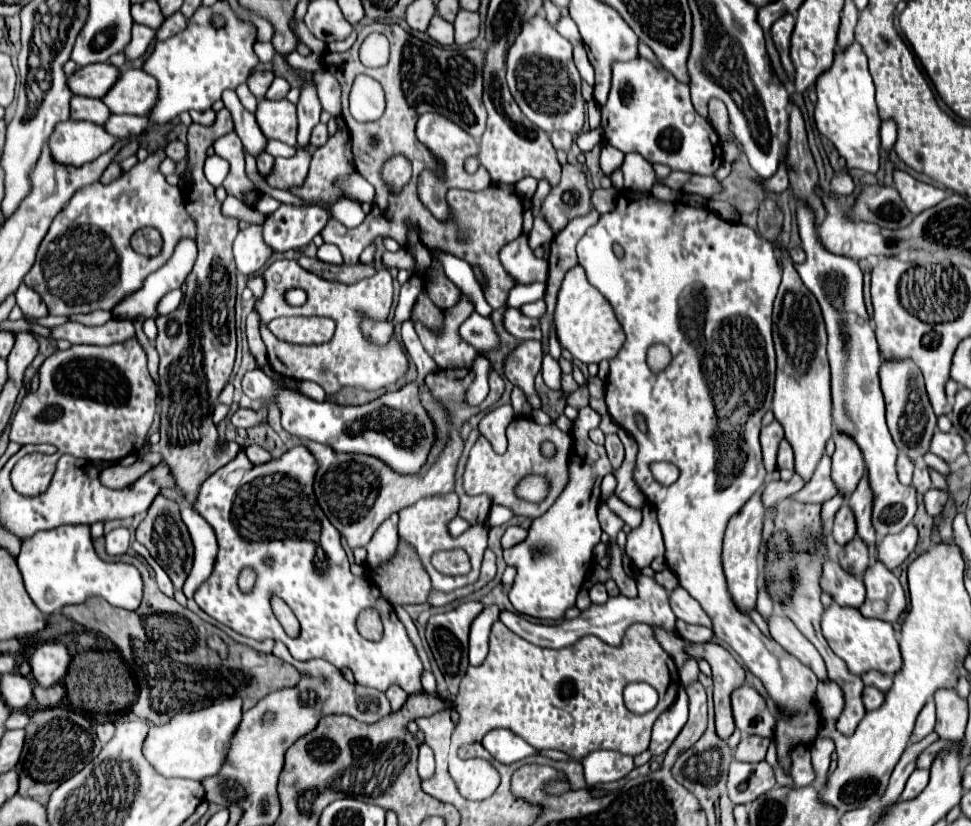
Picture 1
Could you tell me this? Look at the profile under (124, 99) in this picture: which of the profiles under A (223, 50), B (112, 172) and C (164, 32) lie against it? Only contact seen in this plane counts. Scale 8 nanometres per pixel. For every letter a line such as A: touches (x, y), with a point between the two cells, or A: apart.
A: touches (157, 88)
B: apart
C: apart

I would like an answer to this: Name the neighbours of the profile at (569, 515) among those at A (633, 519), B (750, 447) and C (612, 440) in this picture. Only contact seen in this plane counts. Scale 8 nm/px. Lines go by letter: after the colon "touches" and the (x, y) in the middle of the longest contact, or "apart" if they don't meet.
A: touches (627, 503)
B: touches (634, 464)
C: touches (608, 457)

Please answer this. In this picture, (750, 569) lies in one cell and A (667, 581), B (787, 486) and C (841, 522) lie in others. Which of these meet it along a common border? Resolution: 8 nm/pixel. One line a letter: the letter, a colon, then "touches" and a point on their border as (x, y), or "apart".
A: apart
B: touches (761, 500)
C: apart

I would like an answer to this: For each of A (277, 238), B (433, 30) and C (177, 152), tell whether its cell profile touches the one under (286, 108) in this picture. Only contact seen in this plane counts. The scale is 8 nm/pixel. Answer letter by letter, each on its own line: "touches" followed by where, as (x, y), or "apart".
A: apart
B: apart
C: apart

